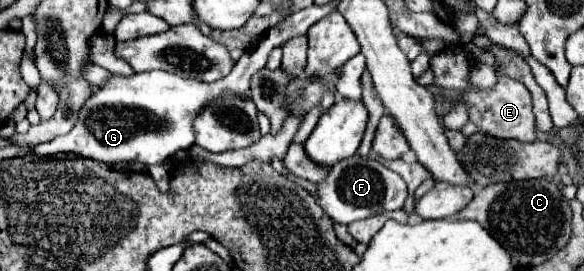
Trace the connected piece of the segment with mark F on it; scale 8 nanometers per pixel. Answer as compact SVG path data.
M360 155L336 163L326 175L326 179L320 181L316 187L318 187L318 205L334 223L344 223L344 225L358 219L366 219L370 215L378 215L382 211L402 209L408 197L406 183L400 175L386 169L376 159Z

